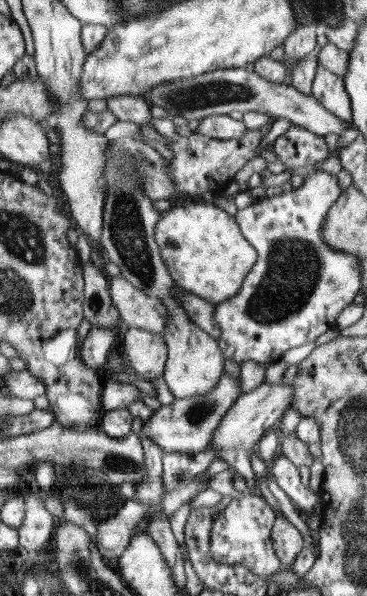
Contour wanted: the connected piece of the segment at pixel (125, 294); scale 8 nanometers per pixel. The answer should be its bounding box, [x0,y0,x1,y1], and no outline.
[108,276,168,335]

